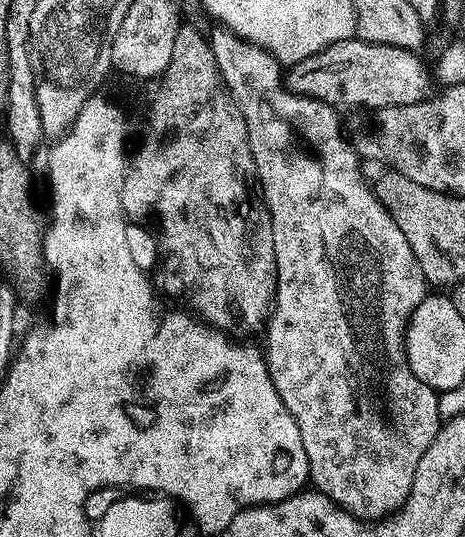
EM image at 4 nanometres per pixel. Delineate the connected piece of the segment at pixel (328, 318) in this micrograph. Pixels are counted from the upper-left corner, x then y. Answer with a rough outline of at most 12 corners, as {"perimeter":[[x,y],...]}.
{"perimeter":[[225,29],[309,482],[389,517],[440,426],[428,284],[339,112]]}

